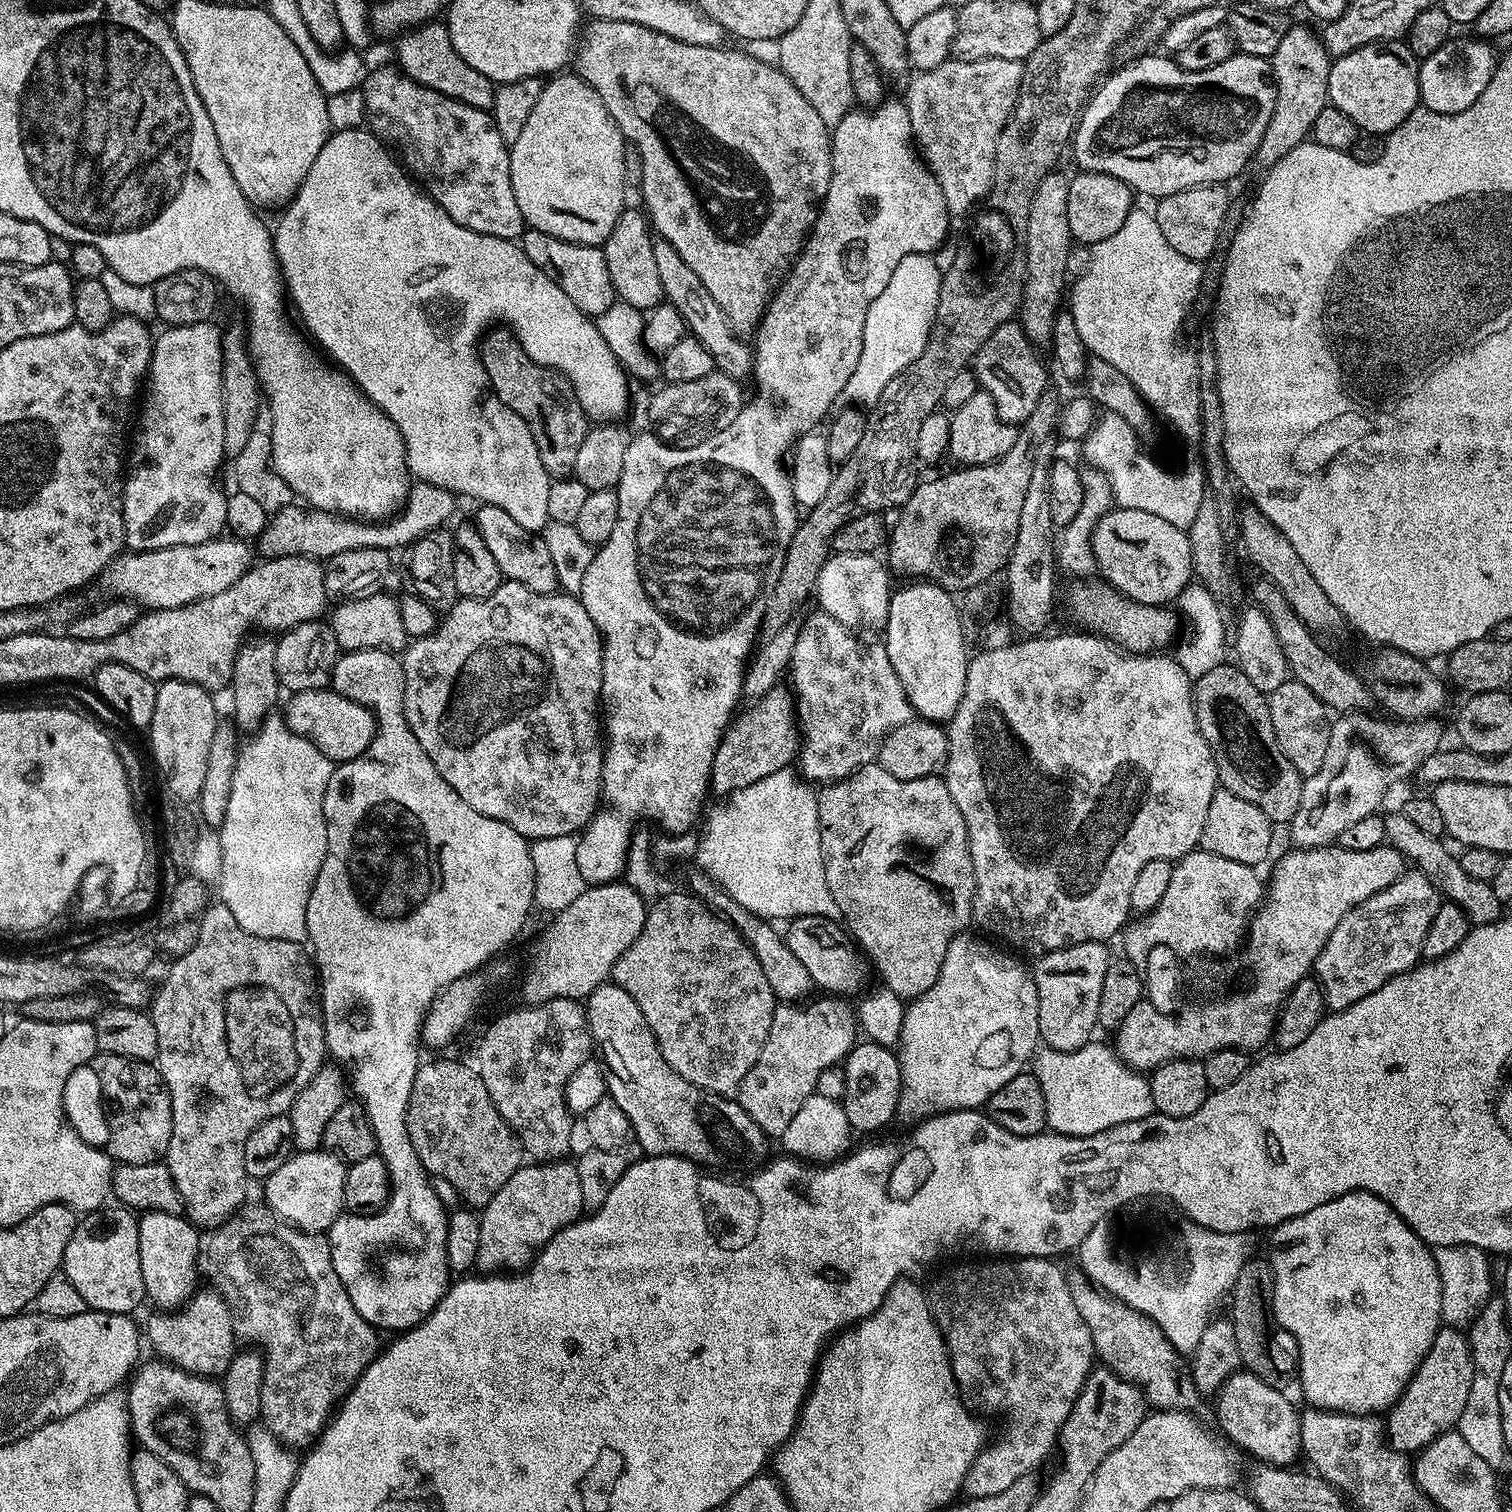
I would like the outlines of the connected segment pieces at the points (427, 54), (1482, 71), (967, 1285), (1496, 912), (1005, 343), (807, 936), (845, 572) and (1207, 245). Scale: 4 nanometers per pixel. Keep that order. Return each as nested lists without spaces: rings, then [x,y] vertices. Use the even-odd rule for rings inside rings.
[[[429,22],[420,25],[415,30],[409,30],[399,37],[400,45],[396,48],[396,60],[400,71],[404,72],[412,80],[417,80],[422,86],[438,90],[442,94],[446,94],[450,98],[454,98],[458,102],[466,102],[466,106],[474,106],[485,110],[491,109],[492,103],[496,98],[496,88],[490,78],[486,78],[486,74],[478,74],[478,70],[474,70],[474,66],[470,66],[470,62],[462,62],[462,54],[458,54],[458,50],[454,50],[454,46],[450,42],[450,34],[448,33],[448,25],[444,22]]]
[[[1450,38],[1434,54],[1423,57],[1420,64],[1420,104],[1442,114],[1454,114],[1474,106],[1496,73],[1498,60],[1488,48],[1476,48],[1477,41]]]
[[[1021,1256],[1019,1258],[988,1258],[985,1264],[964,1264],[961,1268],[956,1268],[953,1272],[948,1272],[936,1285],[930,1288],[930,1307],[932,1316],[936,1319],[936,1324],[940,1327],[940,1332],[944,1335],[944,1345],[948,1348],[948,1361],[952,1367],[952,1373],[956,1379],[956,1386],[960,1389],[961,1396],[965,1401],[970,1402],[973,1409],[984,1412],[997,1412],[1000,1416],[1005,1416],[1004,1433],[996,1441],[981,1448],[974,1458],[970,1470],[964,1479],[963,1495],[968,1498],[986,1498],[990,1494],[1002,1494],[1002,1490],[1007,1490],[1013,1482],[1018,1482],[1018,1478],[1035,1473],[1036,1467],[1047,1458],[1053,1455],[1060,1439],[1060,1431],[1064,1428],[1066,1418],[1086,1382],[1086,1378],[1091,1374],[1094,1367],[1094,1349],[1092,1347],[1092,1335],[1082,1322],[1082,1314],[1078,1314],[1078,1306],[1074,1306],[1072,1288],[1068,1284],[1068,1277],[1065,1269],[1060,1269],[1055,1259],[1046,1256]]]
[[[1406,814],[1400,816],[1387,817],[1388,825],[1386,834],[1388,835],[1387,843],[1393,848],[1397,848],[1407,861],[1412,860],[1417,869],[1423,872],[1425,876],[1432,879],[1433,884],[1440,889],[1440,895],[1445,901],[1457,904],[1468,913],[1468,919],[1473,925],[1493,924],[1496,920],[1501,919],[1502,901],[1495,896],[1495,890],[1492,885],[1486,881],[1474,880],[1470,874],[1460,865],[1461,857],[1451,852],[1440,836],[1431,836],[1426,834],[1426,830],[1416,826]]]
[[[1018,322],[998,326],[998,330],[994,330],[994,334],[990,334],[990,338],[986,338],[986,342],[978,350],[974,361],[974,373],[979,387],[994,398],[998,414],[1007,424],[1023,425],[1024,421],[1030,418],[1030,414],[1034,414],[1034,410],[1041,407],[1043,400],[1040,399],[1043,398],[1044,387],[1048,384],[1048,372],[1036,352],[1039,352],[1037,345],[1033,344],[1032,339],[1024,332],[1024,327]]]
[[[797,916],[787,928],[788,932],[783,933],[783,938],[790,946],[790,954],[794,954],[794,958],[798,958],[802,966],[806,966],[817,989],[824,988],[820,990],[848,998],[851,997],[851,992],[856,992],[863,986],[865,961],[861,953],[849,943],[849,933],[837,921],[821,916]]]
[[[840,553],[829,555],[828,561],[816,579],[814,600],[817,600],[819,611],[830,614],[838,622],[848,628],[883,629],[888,620],[890,598],[894,591],[894,584],[888,581],[889,569],[883,559],[866,553]]]
[[[1203,184],[1186,190],[1178,190],[1178,194],[1159,197],[1154,215],[1158,226],[1162,226],[1162,234],[1166,234],[1166,242],[1178,250],[1178,254],[1186,254],[1186,258],[1207,262],[1216,252],[1220,244],[1220,231],[1224,228],[1224,219],[1228,216],[1228,192],[1224,184]]]

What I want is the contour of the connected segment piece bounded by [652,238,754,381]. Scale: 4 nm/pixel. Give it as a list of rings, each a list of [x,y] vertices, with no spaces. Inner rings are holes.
[[[656,238],[653,239],[652,245],[654,246],[654,259],[658,265],[658,274],[662,278],[664,300],[673,304],[682,314],[687,331],[696,336],[706,346],[706,350],[710,350],[719,371],[738,381],[743,381],[744,376],[751,377],[754,359],[753,345],[749,341],[747,344],[744,341],[747,339],[732,329],[726,314],[722,314],[722,306],[718,306],[718,302],[710,298],[710,290],[702,286],[702,278],[698,278],[698,274],[694,274],[694,270],[686,266],[686,262],[678,254],[678,250],[670,246],[670,242]]]

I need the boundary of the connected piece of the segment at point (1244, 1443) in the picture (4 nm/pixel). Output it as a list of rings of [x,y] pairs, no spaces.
[[[1238,1370],[1226,1378],[1214,1396],[1216,1420],[1220,1423],[1221,1430],[1233,1440],[1231,1443],[1237,1449],[1245,1448],[1250,1455],[1257,1456],[1260,1462],[1268,1466],[1283,1465],[1291,1456],[1299,1457],[1302,1452],[1298,1408],[1284,1395],[1281,1389],[1262,1382],[1262,1378],[1254,1373]]]

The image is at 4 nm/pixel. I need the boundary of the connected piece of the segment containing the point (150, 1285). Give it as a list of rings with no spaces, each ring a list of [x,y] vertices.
[[[146,1212],[138,1219],[138,1258],[142,1262],[142,1282],[149,1301],[153,1300],[160,1310],[181,1308],[198,1290],[196,1267],[200,1264],[200,1236],[195,1224],[184,1216],[165,1212]]]

